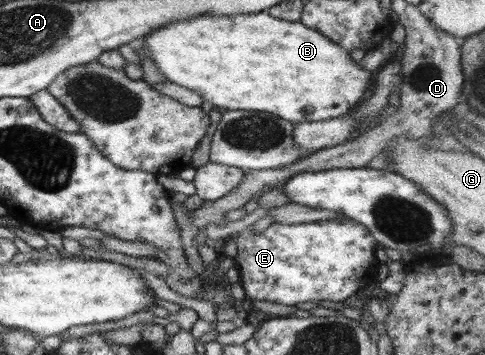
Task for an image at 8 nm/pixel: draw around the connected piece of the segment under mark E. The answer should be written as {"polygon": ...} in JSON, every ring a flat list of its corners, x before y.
{"polygon":[[344,217,328,219,318,223,292,224,290,227,276,223,260,234,248,226,236,233,233,239,237,245,234,267,238,270,238,293,245,293,258,301,272,301,282,305,298,305,306,301,346,301,360,289,376,284,381,263,377,259,378,243,365,225]]}

